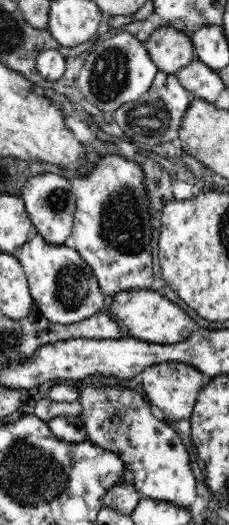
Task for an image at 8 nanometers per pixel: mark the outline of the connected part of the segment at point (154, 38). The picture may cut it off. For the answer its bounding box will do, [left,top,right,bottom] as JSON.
[144,26,195,74]

